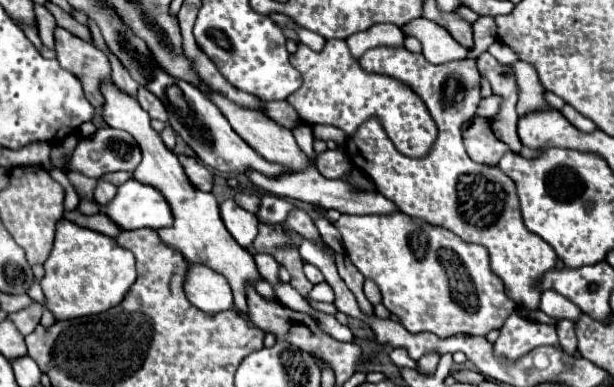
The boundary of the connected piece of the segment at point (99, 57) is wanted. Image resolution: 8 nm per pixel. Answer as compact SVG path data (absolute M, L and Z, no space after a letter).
M55 28L55 52L59 64L81 80L85 98L91 102L91 106L101 108L101 82L111 80L107 56L99 48L91 46L91 42L85 42L63 28Z

